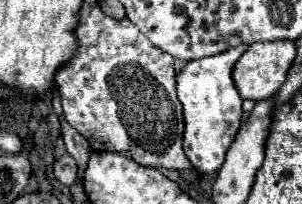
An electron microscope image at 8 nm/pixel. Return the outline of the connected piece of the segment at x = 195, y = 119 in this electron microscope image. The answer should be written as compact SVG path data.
M236 46L220 56L192 60L178 72L178 98L184 106L184 152L190 164L206 176L214 176L226 158L230 144L242 124L242 98L232 80L232 68L248 46Z

